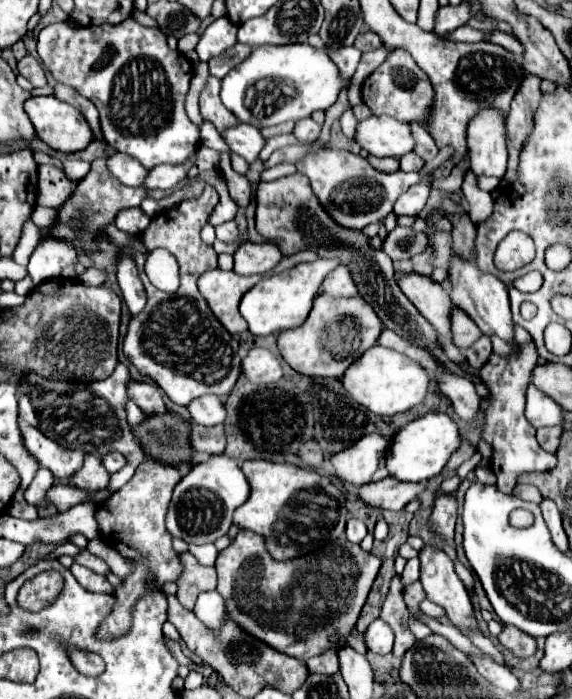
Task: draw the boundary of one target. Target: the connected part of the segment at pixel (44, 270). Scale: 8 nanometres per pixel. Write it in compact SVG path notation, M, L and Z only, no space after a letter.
M42 239L28 263L28 275L38 287L48 279L62 277L66 267L78 263L78 251L72 251L68 243L52 243L52 239Z

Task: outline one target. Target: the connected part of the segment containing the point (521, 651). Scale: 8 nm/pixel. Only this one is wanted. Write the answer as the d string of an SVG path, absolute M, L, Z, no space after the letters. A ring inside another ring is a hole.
M504 627L498 639L500 639L502 647L506 647L508 651L512 651L514 657L518 657L518 659L528 659L536 651L534 637L524 635L522 631L516 631L514 627Z

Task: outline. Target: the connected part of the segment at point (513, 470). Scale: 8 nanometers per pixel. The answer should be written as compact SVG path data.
M532 341L516 345L512 355L498 355L492 353L486 365L480 369L480 375L488 379L488 387L492 393L490 401L482 401L482 409L486 413L484 417L484 431L482 437L494 447L492 455L492 471L498 479L496 487L504 495L512 495L516 487L516 477L522 471L548 471L556 465L556 455L542 451L542 447L536 441L536 429L528 423L524 415L524 403L526 403L526 389L532 377L532 367L536 367L538 355Z

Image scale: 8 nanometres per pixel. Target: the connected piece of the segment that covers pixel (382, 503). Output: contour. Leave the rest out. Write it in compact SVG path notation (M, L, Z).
M386 477L376 483L366 483L358 489L358 495L370 507L402 511L412 499L418 499L418 495L424 493L424 489L426 483L404 483L394 477Z

